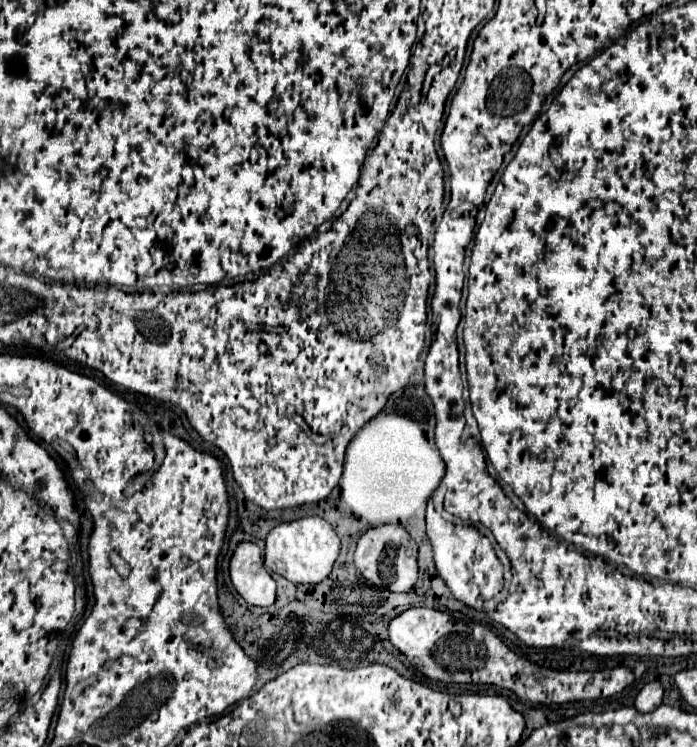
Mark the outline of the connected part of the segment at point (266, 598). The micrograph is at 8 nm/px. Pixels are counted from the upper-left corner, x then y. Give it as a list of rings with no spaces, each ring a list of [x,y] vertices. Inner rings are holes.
[[[242,542],[230,560],[230,578],[238,594],[252,606],[268,608],[276,600],[276,582],[264,568],[260,548],[252,542]]]

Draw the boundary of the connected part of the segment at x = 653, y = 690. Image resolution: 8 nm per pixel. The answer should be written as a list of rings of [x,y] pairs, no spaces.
[[[658,680],[648,682],[636,696],[634,706],[638,712],[652,712],[662,704],[662,696],[664,696],[664,688]]]

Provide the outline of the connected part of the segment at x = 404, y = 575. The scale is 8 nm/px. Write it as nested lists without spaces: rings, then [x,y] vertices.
[[[384,524],[370,528],[360,540],[354,554],[354,564],[378,588],[386,588],[390,592],[408,592],[414,588],[418,580],[418,544],[410,538],[410,534],[402,526]]]

